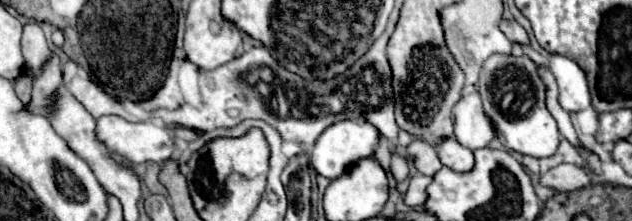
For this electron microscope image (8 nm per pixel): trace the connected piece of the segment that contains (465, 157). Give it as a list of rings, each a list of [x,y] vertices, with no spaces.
[[[445,137],[443,141],[437,141],[435,151],[441,163],[451,167],[453,171],[469,171],[473,167],[473,151],[463,147],[455,137]]]

